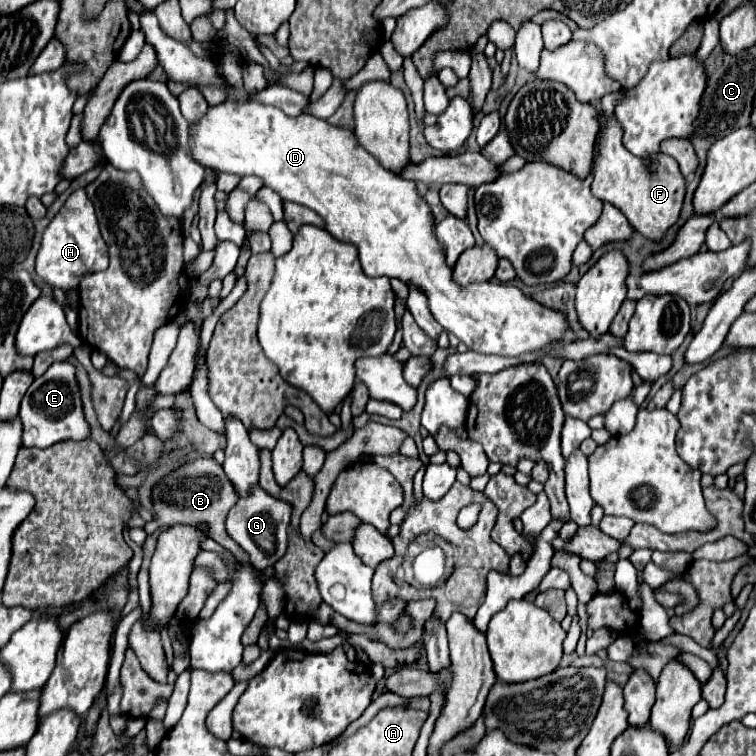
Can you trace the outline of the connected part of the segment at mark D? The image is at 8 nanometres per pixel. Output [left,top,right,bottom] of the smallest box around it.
[190,101,568,357]

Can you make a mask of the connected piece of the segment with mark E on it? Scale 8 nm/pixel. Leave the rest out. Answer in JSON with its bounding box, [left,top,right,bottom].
[20,361,90,447]

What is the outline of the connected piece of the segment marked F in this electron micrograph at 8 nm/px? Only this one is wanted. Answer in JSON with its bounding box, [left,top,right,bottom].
[592,105,686,239]

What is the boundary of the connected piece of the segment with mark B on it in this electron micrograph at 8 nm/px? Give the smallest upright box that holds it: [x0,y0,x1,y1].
[144,459,250,565]

